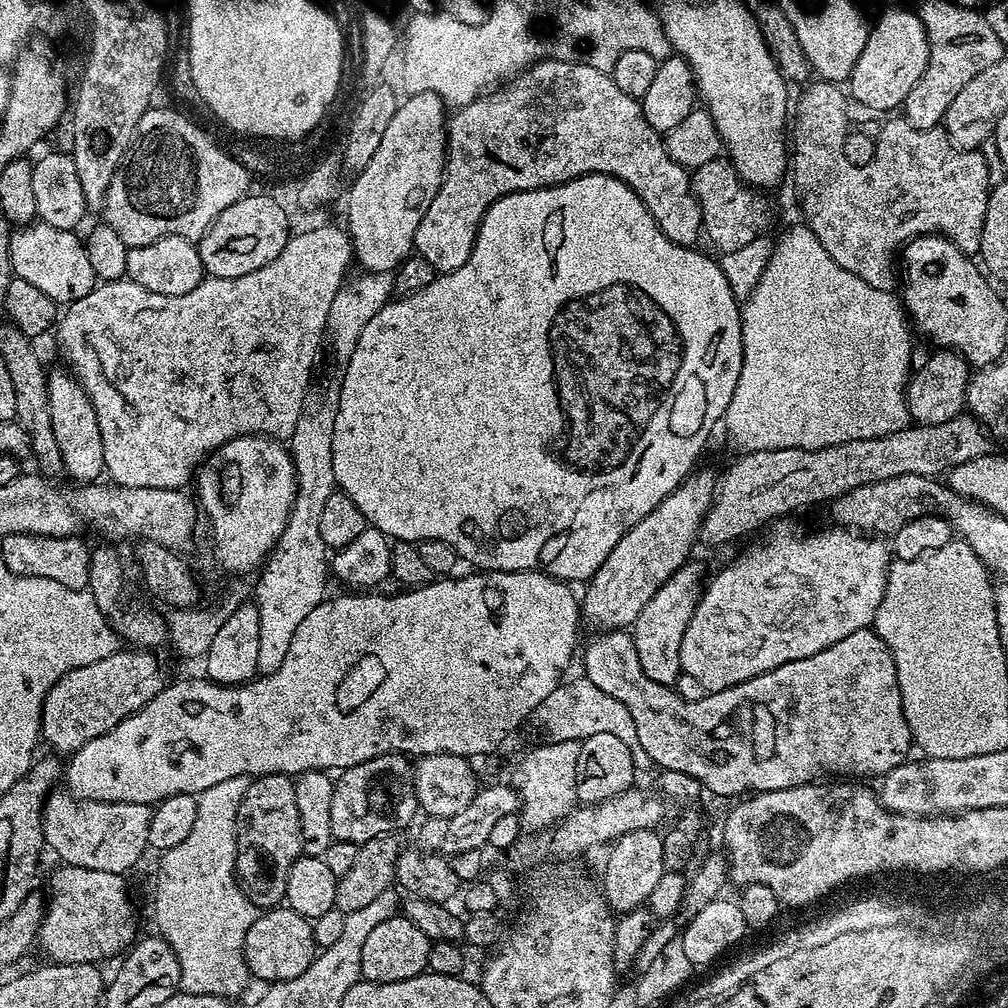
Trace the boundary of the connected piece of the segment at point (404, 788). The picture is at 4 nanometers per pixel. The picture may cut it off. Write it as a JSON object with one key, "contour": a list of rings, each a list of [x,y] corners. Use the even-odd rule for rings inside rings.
{"contour":[[[387,752],[378,758],[364,760],[358,766],[343,769],[334,780],[334,798],[330,805],[330,830],[335,839],[362,845],[370,838],[378,838],[388,833],[396,834],[404,828],[420,808],[416,797],[416,787],[412,781],[413,761],[402,752]]]}

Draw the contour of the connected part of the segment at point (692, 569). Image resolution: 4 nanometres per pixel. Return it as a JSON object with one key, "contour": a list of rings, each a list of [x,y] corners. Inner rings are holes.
{"contour":[[[695,562],[683,564],[675,574],[646,602],[642,614],[632,623],[631,633],[634,650],[638,650],[641,658],[648,656],[672,656],[679,658],[682,654],[682,634],[686,634],[686,626],[690,626],[690,618],[700,601],[702,580],[700,584],[700,568]]]}

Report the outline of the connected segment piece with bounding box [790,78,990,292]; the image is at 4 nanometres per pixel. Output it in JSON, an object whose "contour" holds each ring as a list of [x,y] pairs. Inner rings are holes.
{"contour":[[[813,79],[807,85],[808,92],[804,92],[800,96],[800,101],[794,104],[794,128],[796,124],[796,137],[791,137],[790,144],[794,151],[790,156],[790,176],[796,179],[796,192],[800,195],[800,208],[804,211],[807,227],[811,228],[812,233],[818,238],[818,242],[822,242],[822,246],[826,246],[826,254],[830,254],[830,258],[834,258],[834,262],[838,262],[838,266],[842,266],[846,270],[850,270],[850,274],[858,274],[858,278],[865,280],[870,286],[874,286],[878,290],[893,291],[898,284],[898,253],[903,249],[904,245],[915,236],[930,236],[939,234],[945,236],[947,240],[953,240],[960,251],[969,254],[976,254],[980,251],[980,243],[982,242],[982,226],[986,222],[986,206],[988,205],[988,193],[990,191],[990,183],[988,184],[988,164],[984,161],[983,151],[980,150],[961,150],[952,143],[947,132],[943,127],[934,128],[916,128],[909,120],[904,119],[903,115],[896,114],[881,126],[880,132],[875,133],[876,149],[874,150],[874,158],[870,158],[870,162],[866,162],[866,166],[854,166],[848,164],[844,157],[843,151],[836,150],[832,152],[832,128],[840,128],[844,124],[844,96],[846,100],[846,92],[844,92],[839,83],[830,80]]]}

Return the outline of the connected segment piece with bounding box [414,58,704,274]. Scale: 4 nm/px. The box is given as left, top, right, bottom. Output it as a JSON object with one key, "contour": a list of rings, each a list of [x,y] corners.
{"contour":[[[545,58],[537,60],[535,64],[528,65],[520,75],[511,77],[503,86],[489,90],[483,96],[477,96],[468,104],[459,105],[453,112],[456,113],[453,116],[451,113],[446,124],[446,159],[442,186],[438,186],[438,194],[434,194],[434,202],[430,202],[430,207],[426,209],[422,222],[418,222],[418,234],[414,245],[415,251],[424,256],[426,262],[430,262],[430,266],[436,268],[437,273],[443,274],[458,270],[458,266],[462,266],[466,262],[466,258],[470,258],[472,247],[476,241],[476,232],[480,229],[482,218],[488,207],[498,198],[502,198],[511,192],[525,192],[535,188],[549,188],[555,184],[565,184],[579,176],[592,176],[596,172],[603,176],[618,178],[626,186],[630,186],[630,190],[634,190],[634,194],[638,194],[638,198],[642,198],[646,210],[650,210],[654,222],[658,222],[658,230],[662,230],[662,234],[666,234],[666,238],[670,238],[670,242],[691,248],[697,243],[696,239],[701,239],[704,226],[702,210],[698,206],[698,198],[692,193],[692,178],[689,169],[678,166],[678,162],[674,162],[674,158],[670,158],[670,154],[664,145],[664,136],[655,132],[650,126],[650,122],[646,122],[643,103],[637,97],[618,90],[618,86],[614,86],[609,73],[598,70],[594,66],[571,64],[565,60]]]}

